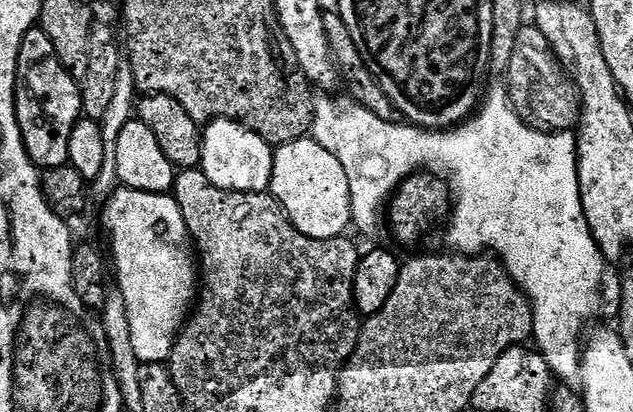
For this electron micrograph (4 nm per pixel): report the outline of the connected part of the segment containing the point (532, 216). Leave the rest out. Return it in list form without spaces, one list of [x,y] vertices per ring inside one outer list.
[[[503,85],[492,89],[491,96],[488,99],[486,96],[474,118],[454,129],[428,129],[403,121],[383,120],[357,102],[338,103],[331,99],[335,97],[323,98],[327,99],[320,98],[316,102],[310,134],[341,161],[341,169],[345,169],[345,177],[349,177],[354,230],[373,234],[379,226],[384,226],[385,208],[403,180],[424,169],[438,173],[449,184],[453,196],[448,245],[464,255],[494,253],[498,256],[531,300],[531,311],[535,314],[533,343],[539,354],[547,358],[552,372],[578,372],[585,352],[583,330],[590,319],[598,317],[599,306],[603,303],[599,290],[603,287],[605,260],[583,212],[576,136],[538,131],[525,123],[515,109],[508,88]]]

